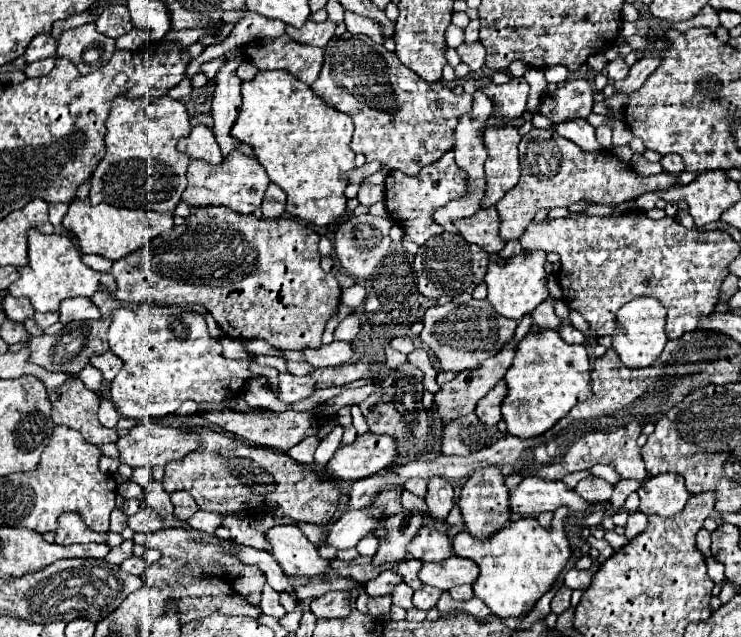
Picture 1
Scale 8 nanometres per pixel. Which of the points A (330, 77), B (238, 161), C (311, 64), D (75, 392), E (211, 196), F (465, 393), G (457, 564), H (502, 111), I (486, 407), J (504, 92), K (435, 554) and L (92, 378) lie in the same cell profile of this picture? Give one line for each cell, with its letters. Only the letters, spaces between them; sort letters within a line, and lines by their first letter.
A
B E
C
D
F
G
H J
I
K
L

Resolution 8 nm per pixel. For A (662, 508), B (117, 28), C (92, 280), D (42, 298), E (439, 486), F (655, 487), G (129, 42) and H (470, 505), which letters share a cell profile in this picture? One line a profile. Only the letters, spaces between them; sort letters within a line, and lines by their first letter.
A F
B
C D
E
G
H

